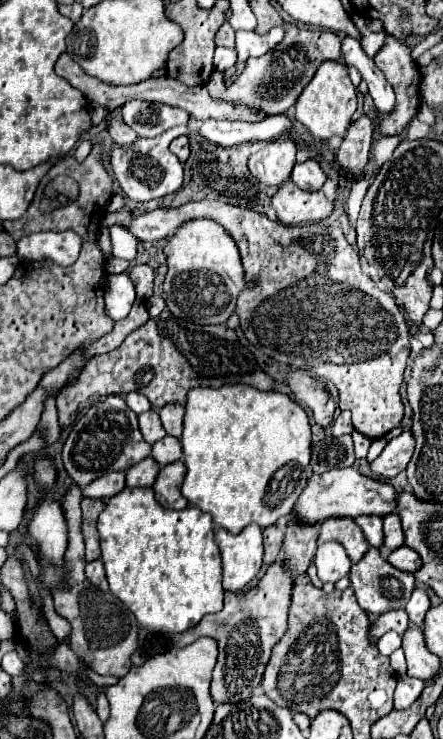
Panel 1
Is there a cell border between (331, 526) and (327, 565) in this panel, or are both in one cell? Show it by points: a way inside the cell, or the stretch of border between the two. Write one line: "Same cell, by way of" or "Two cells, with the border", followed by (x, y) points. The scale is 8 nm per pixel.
Two cells, with the border (317, 546), (323, 545), (328, 541), (338, 541), (338, 543), (344, 546), (353, 564)

